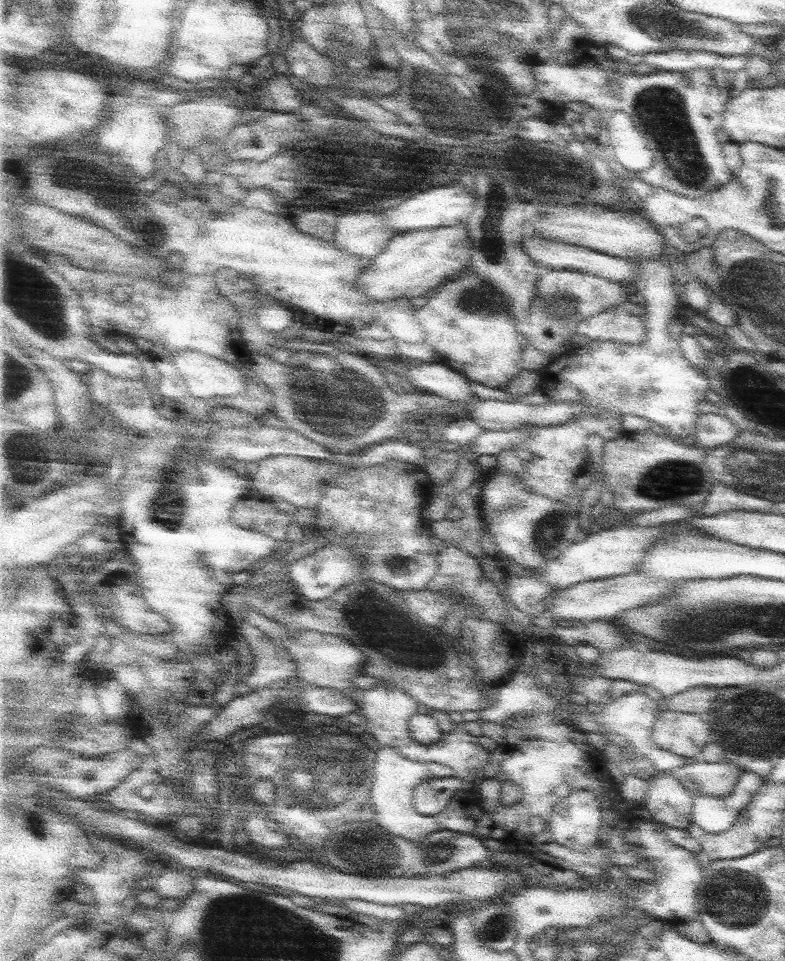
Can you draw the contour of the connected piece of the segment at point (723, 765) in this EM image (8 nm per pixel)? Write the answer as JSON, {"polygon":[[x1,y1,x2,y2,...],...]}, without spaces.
{"polygon":[[693,760,682,768,673,769,672,774,689,790,698,787,698,795,722,798,732,793,744,771,732,761,707,763]]}

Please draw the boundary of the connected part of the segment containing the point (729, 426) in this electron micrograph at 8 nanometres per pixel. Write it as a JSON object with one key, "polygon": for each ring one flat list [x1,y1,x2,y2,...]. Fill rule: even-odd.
{"polygon":[[700,413,696,424,696,442,704,451,728,445,741,432,730,418,719,413]]}

